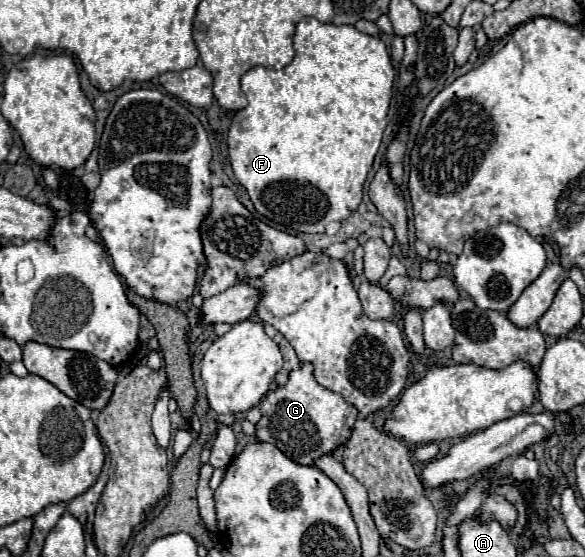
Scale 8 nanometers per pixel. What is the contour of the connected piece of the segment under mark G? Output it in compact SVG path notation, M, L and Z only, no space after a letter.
M302 364L300 370L290 372L290 380L282 388L268 392L258 408L262 412L262 418L256 424L256 438L260 442L274 444L276 448L280 448L280 452L284 456L288 456L296 464L304 464L304 466L314 466L316 458L320 458L324 454L332 454L338 446L345 445L350 439L356 416L358 416L358 410L352 404L348 404L342 394L336 394L336 392L320 386L314 380L314 366L310 366L310 364Z

